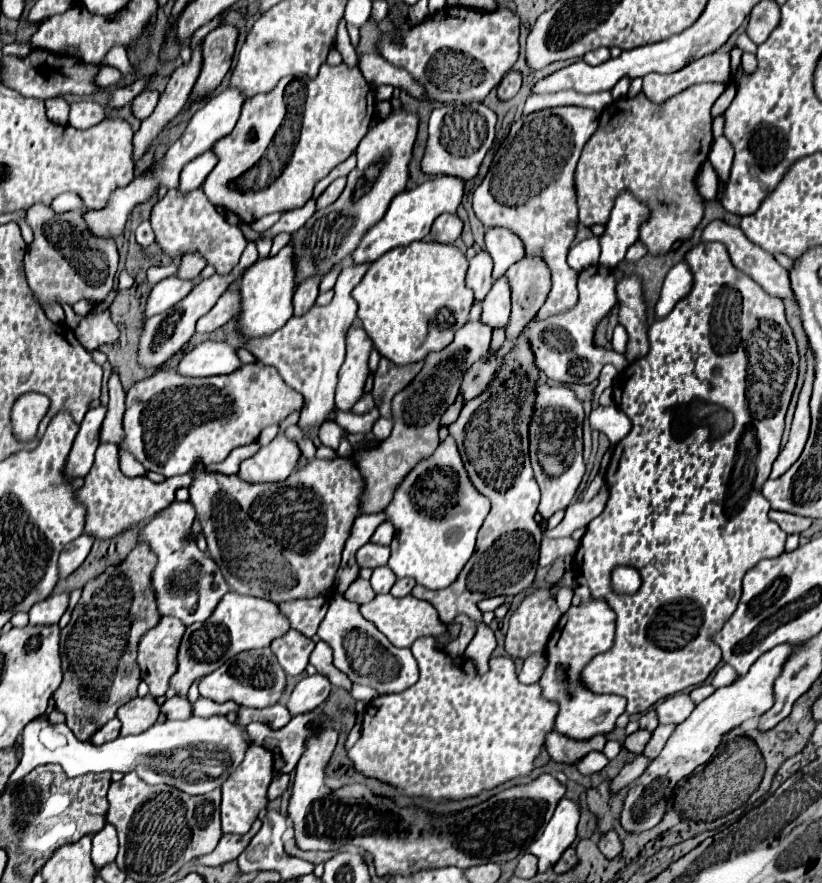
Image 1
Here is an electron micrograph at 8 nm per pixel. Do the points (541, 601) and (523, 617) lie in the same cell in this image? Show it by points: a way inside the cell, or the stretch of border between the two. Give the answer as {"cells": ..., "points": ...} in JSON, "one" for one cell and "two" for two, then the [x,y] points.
{"cells":"one","points":[[527,604]]}

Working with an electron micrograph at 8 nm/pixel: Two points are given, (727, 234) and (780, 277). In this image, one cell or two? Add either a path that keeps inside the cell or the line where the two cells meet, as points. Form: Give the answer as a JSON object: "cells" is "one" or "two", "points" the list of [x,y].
{"cells":"one","points":[[741,243],[783,275]]}

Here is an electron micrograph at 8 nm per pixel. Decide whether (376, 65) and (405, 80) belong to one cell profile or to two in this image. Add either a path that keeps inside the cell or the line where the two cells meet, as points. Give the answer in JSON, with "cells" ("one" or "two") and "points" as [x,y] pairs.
{"cells":"one","points":[[395,79]]}

